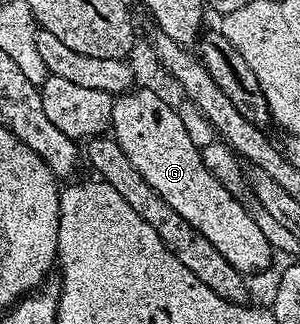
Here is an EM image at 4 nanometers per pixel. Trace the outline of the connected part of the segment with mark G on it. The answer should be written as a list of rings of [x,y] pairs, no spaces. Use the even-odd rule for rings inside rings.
[[[134,88],[114,101],[111,134],[116,138],[119,148],[123,148],[127,160],[135,164],[139,176],[143,176],[143,180],[147,180],[147,184],[151,184],[151,188],[155,188],[155,192],[159,192],[159,196],[163,196],[163,200],[167,200],[167,204],[171,204],[171,208],[175,208],[175,212],[179,212],[179,216],[183,216],[183,220],[187,220],[187,224],[191,224],[195,232],[206,237],[232,268],[244,276],[250,276],[272,264],[273,246],[269,243],[272,242],[270,235],[264,234],[251,215],[241,208],[239,200],[231,196],[223,184],[207,170],[201,159],[201,150],[187,136],[178,111],[159,100],[151,88]]]

